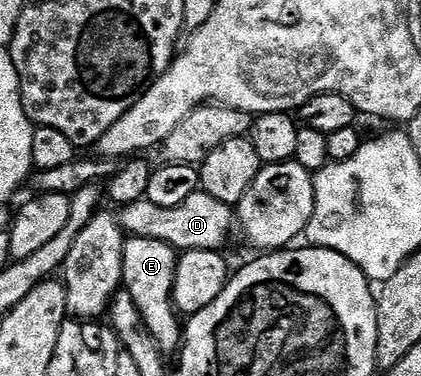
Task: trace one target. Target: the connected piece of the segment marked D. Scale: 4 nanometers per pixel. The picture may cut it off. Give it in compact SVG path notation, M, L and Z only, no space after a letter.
M204 192L187 196L187 200L183 200L183 204L175 204L175 208L159 208L159 204L151 204L149 198L140 198L120 207L115 217L128 237L159 240L178 252L221 250L229 238L229 229L235 226L234 211L223 204L223 200L215 200L215 196Z

